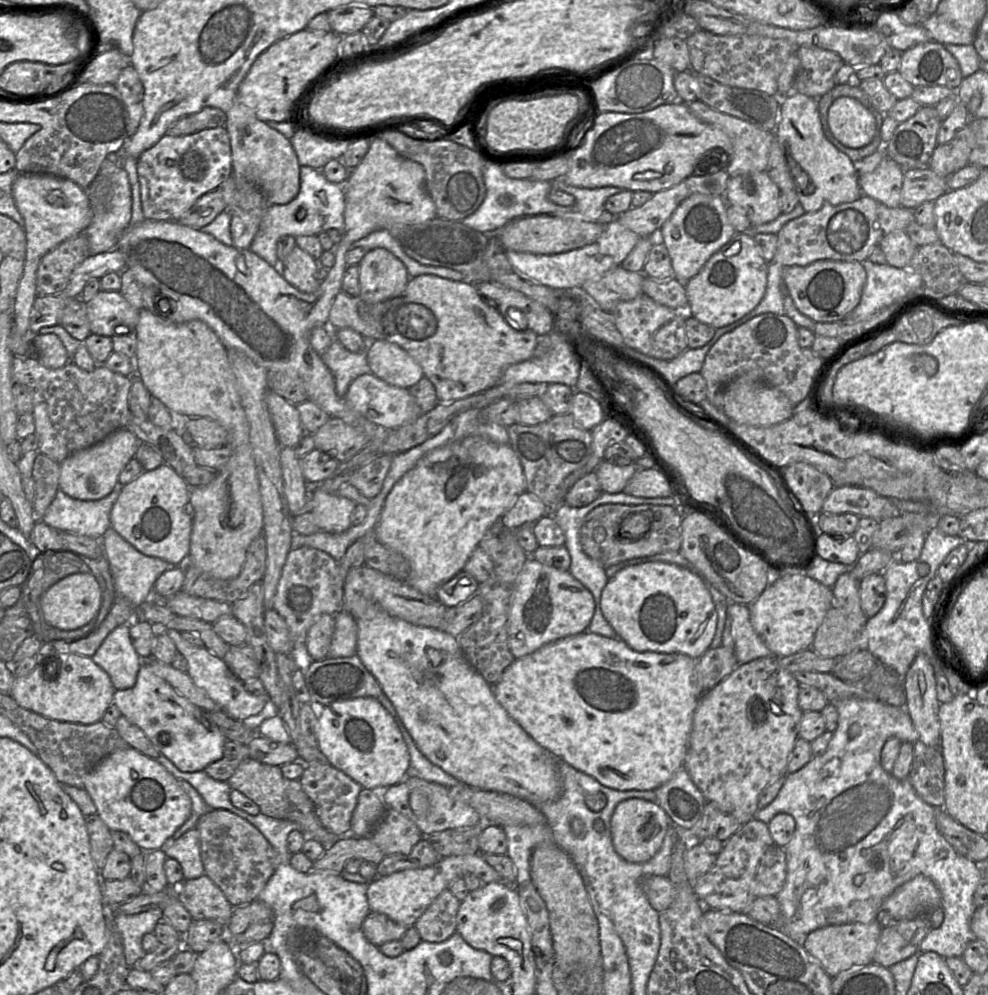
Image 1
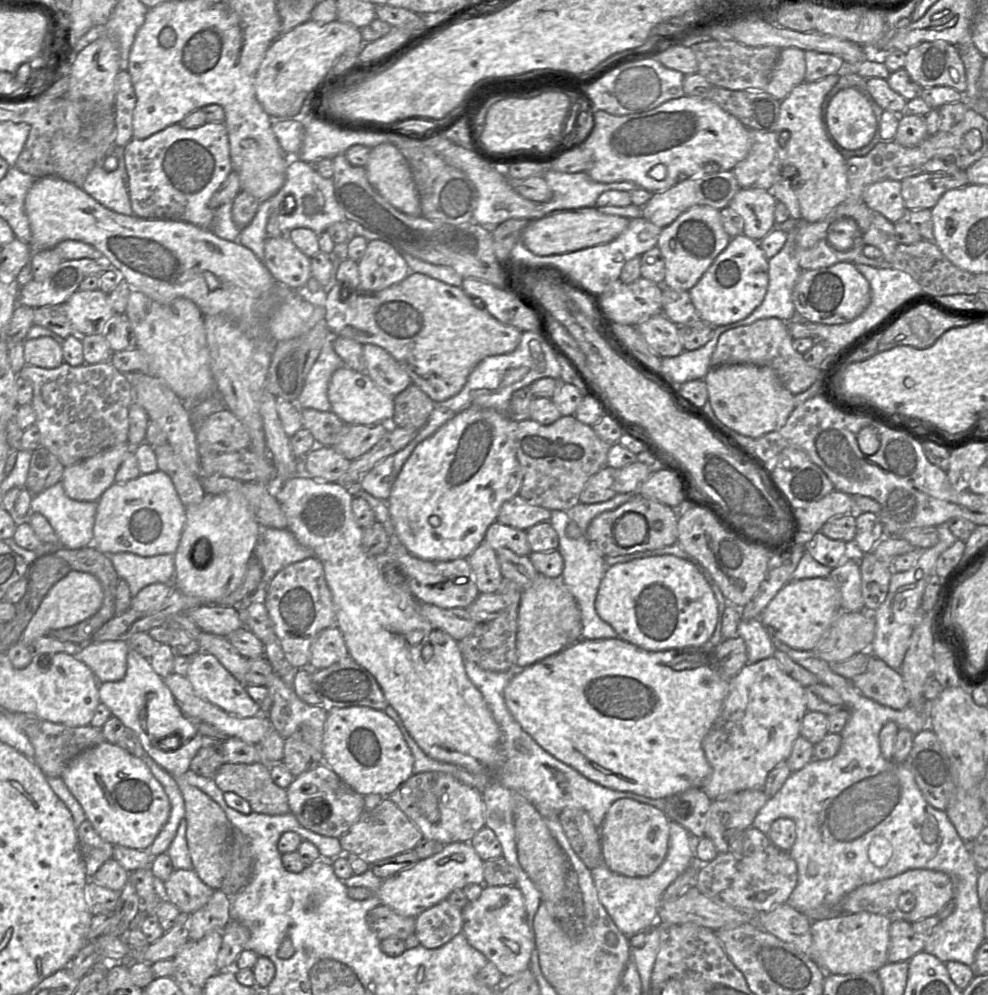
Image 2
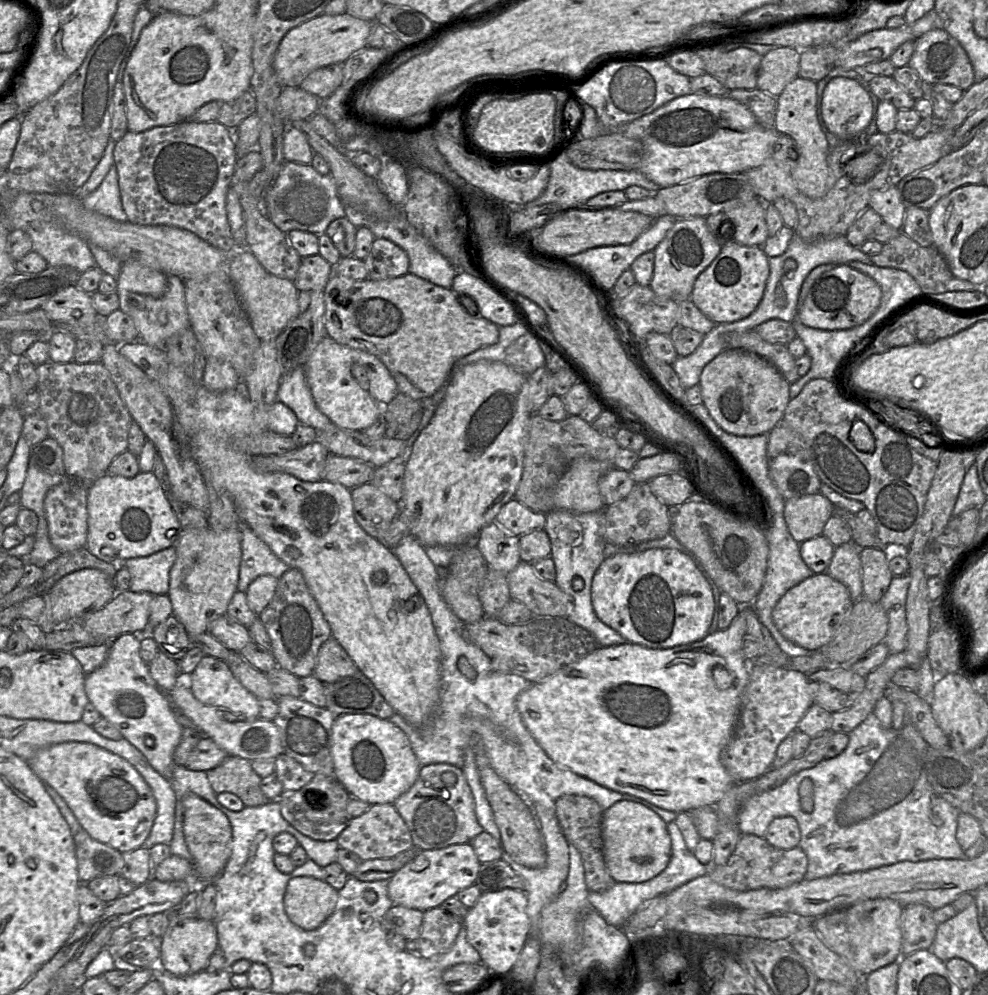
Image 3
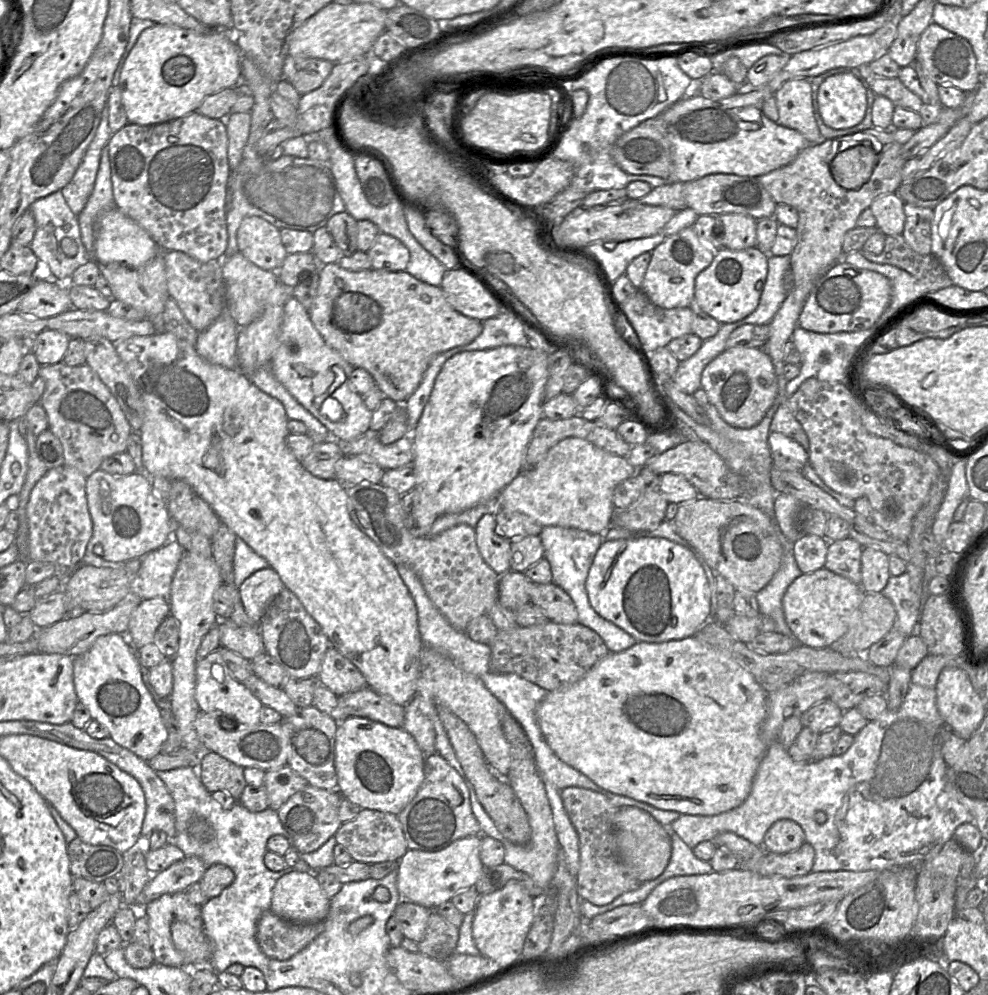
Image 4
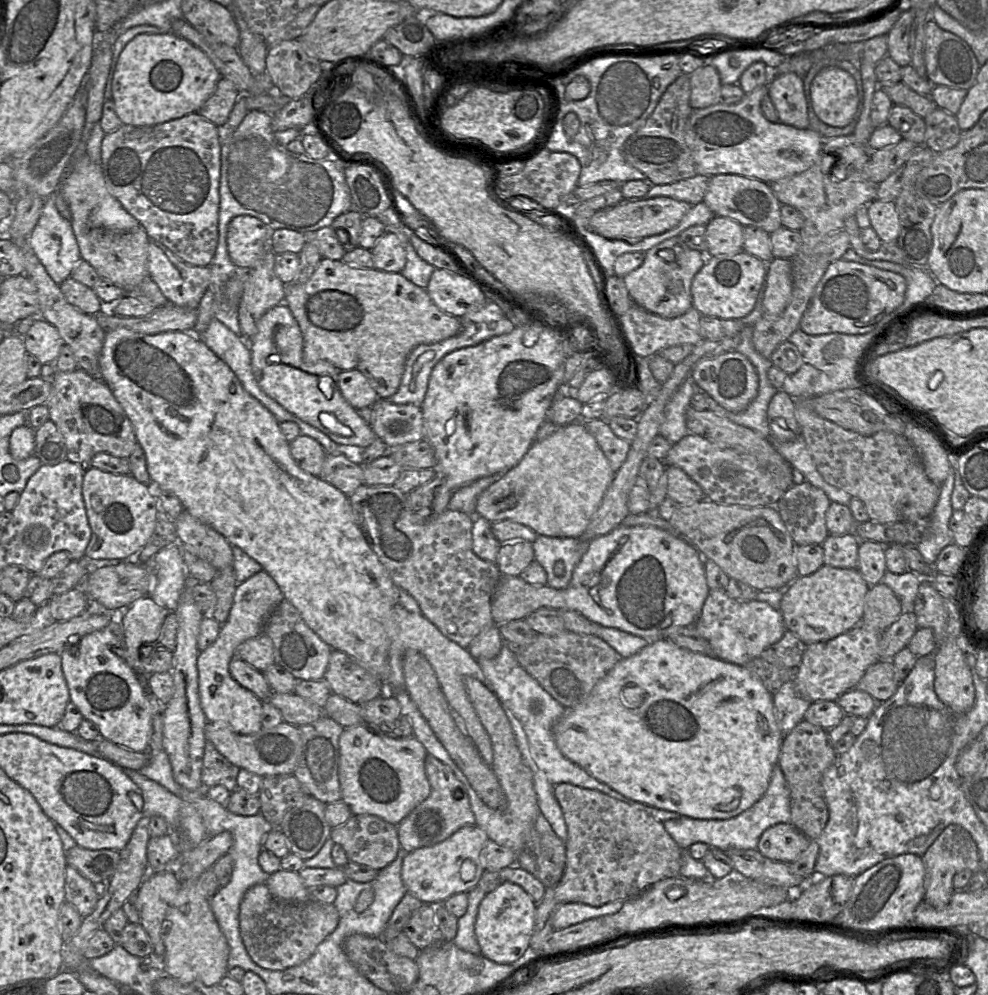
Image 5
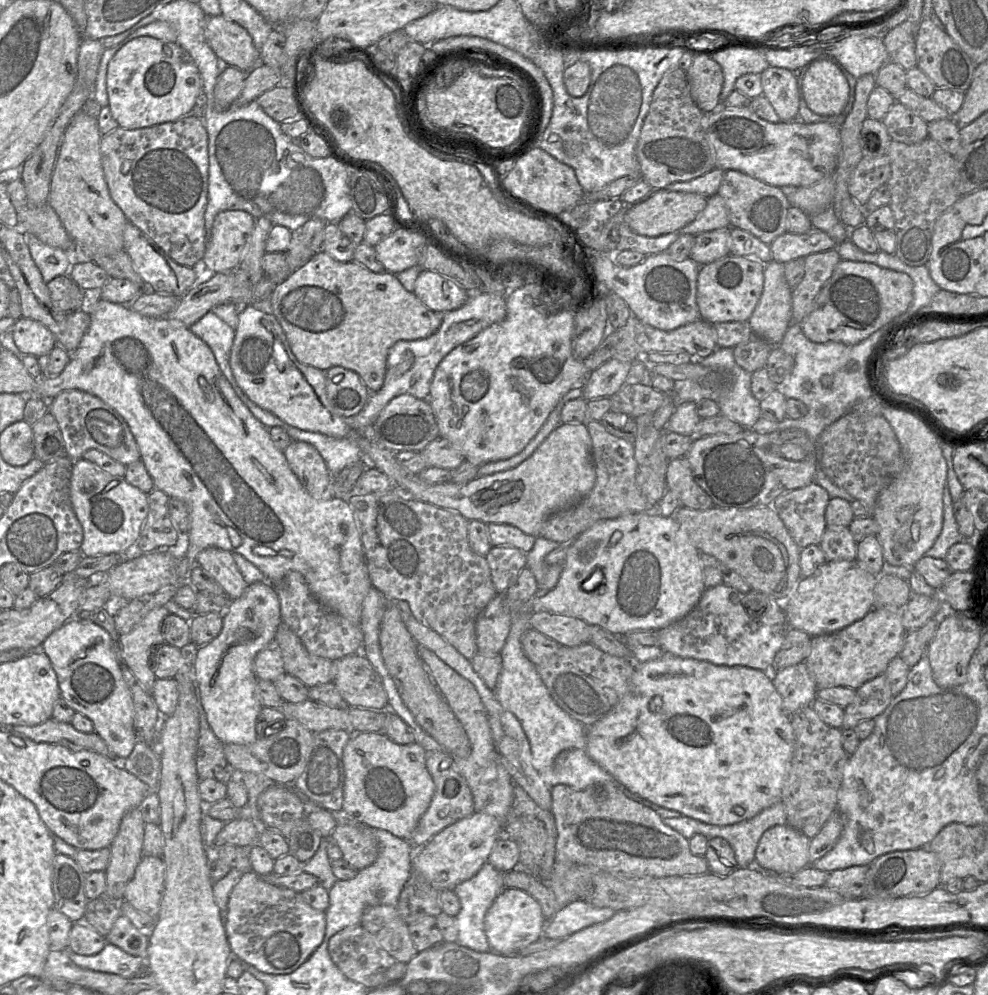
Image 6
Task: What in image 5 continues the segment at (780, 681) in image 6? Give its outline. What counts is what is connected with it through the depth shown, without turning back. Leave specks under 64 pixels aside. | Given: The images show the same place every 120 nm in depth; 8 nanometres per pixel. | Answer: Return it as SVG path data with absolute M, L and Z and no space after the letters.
M794 681L784 683L773 695L777 725L783 734L789 733L804 718L810 702L796 692Z

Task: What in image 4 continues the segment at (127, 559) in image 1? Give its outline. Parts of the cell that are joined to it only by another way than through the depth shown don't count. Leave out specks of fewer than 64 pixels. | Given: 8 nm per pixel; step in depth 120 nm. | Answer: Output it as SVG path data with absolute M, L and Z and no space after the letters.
M169 539L164 546L161 548L154 550L148 554L146 554L142 558L136 558L141 559L141 567L138 571L137 575L133 577L133 580L131 580L131 589L132 592L137 594L139 597L145 600L149 600L152 598L163 598L170 604L170 596L171 596L171 585L173 581L174 574L177 570L177 567L179 565L179 562L184 554L184 549L179 544L178 540L176 539Z

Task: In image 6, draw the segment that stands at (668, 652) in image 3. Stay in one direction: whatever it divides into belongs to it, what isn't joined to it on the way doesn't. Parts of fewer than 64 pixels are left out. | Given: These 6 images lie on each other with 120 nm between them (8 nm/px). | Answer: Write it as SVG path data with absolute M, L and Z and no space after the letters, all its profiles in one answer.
M666 653L659 659L635 664L630 685L622 699L606 716L586 728L588 755L629 791L686 817L720 826L748 820L781 799L783 780L795 745L791 718L785 713L781 696L766 672L745 666L715 665Z

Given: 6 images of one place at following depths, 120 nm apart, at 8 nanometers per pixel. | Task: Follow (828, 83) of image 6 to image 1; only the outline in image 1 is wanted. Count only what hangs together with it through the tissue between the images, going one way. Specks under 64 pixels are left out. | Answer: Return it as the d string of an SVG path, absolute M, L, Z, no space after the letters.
M837 98L829 108L828 126L845 147L860 149L873 139L876 123L873 115L856 99Z

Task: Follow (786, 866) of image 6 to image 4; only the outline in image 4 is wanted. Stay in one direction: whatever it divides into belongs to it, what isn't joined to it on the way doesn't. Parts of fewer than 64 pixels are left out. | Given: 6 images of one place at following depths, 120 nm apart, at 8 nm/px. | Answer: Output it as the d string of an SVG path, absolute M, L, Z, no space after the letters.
M780 819L765 833L762 846L770 852L785 854L798 849L804 842L804 831L797 822Z

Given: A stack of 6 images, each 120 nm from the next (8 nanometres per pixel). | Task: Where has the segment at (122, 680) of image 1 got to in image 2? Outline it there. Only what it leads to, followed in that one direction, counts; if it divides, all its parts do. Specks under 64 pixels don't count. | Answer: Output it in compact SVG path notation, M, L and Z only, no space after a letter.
M128 641L89 642L74 655L86 664L100 683L120 681L127 671Z

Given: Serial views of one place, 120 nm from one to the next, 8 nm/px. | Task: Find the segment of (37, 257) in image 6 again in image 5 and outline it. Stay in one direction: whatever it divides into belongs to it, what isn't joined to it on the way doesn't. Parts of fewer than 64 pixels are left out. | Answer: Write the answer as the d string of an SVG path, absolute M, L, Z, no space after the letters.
M54 196L45 199L41 216L28 237L28 243L45 267L49 276L58 285L71 276L72 271L81 261L81 255L71 221L65 219L60 214L56 207Z

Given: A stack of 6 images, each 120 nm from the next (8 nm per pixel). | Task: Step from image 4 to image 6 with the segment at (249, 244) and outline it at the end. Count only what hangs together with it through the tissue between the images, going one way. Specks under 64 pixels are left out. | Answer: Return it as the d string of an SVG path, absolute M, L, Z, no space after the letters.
M242 210L218 213L202 258L207 268L214 273L236 270L254 224L255 218Z

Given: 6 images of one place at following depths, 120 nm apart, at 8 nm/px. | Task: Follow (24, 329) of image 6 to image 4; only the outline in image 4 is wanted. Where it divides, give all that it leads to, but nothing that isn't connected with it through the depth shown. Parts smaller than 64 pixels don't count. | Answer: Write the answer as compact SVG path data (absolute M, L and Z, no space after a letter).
M44 330L33 337L33 350L40 365L52 365L62 361L70 337L58 330Z

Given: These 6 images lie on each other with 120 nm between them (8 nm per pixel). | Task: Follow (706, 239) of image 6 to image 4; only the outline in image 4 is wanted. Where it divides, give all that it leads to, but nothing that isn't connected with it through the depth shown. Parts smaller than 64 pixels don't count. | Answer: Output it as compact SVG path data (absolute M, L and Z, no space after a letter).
M722 214L718 224L723 227L721 237L722 248L730 250L745 250L756 246L757 220L743 214Z

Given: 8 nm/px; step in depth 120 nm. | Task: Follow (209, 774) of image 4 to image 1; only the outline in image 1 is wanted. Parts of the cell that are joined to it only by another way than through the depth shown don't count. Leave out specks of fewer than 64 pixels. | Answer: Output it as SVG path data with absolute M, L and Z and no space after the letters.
M251 758L243 760L234 774L227 780L233 790L238 790L254 801L260 813L266 816L297 823L307 838L320 842L325 850L331 848L340 839L324 828L314 808L313 802L303 791L299 780L289 780L281 772L280 766L272 766L255 761Z

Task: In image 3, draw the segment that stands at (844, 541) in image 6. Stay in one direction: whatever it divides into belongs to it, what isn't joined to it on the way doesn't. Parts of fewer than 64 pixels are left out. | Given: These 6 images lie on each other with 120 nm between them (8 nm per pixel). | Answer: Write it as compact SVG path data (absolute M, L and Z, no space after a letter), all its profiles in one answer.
M854 543L835 547L826 573L846 586L854 602L863 598L860 549Z

